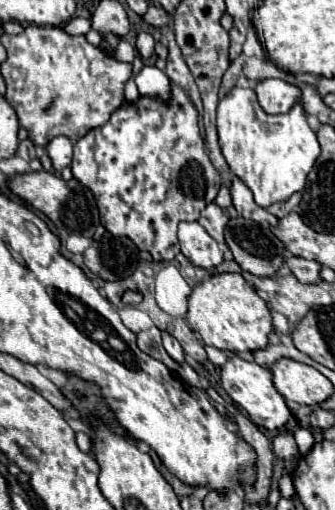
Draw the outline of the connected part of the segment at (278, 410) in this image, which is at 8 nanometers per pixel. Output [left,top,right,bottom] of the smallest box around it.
[221,357,291,431]

